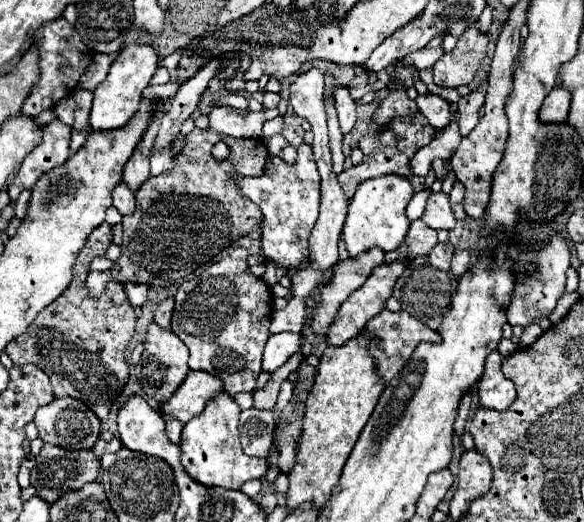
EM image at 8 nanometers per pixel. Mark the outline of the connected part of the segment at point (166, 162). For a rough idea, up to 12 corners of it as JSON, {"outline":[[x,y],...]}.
{"outline":[[184,135],[150,157],[152,175],[172,169],[174,155],[182,149]]}

